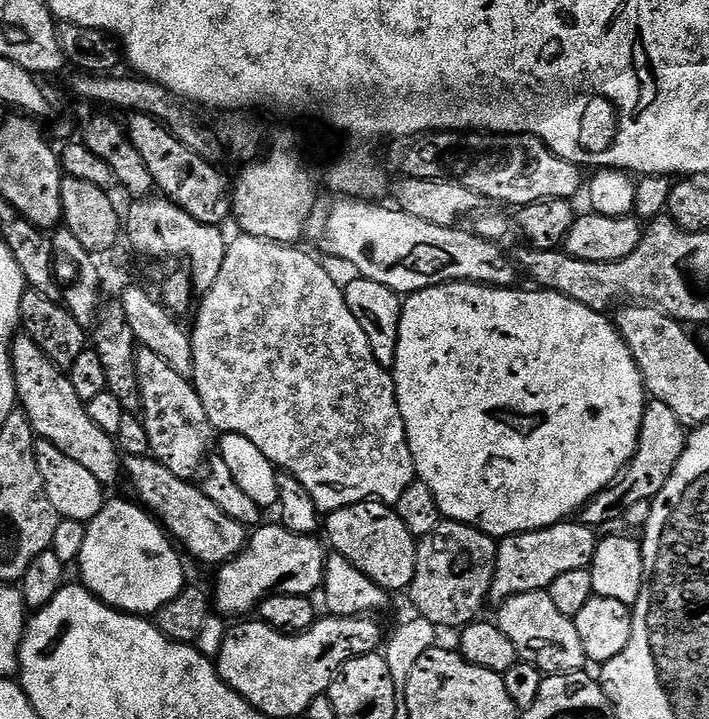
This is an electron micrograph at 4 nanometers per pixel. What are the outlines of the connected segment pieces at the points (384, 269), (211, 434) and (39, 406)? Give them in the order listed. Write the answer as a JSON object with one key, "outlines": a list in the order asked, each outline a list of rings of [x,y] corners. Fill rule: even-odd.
{"outlines":[[[[336,198],[336,201],[328,208],[328,213],[324,216],[324,221],[320,224],[320,248],[328,256],[333,256],[336,260],[345,260],[350,267],[353,268],[353,273],[359,274],[363,279],[370,282],[382,282],[382,286],[386,286],[390,290],[401,294],[411,294],[413,292],[421,292],[427,288],[433,288],[439,284],[486,284],[489,288],[510,288],[517,283],[518,269],[508,256],[503,252],[499,243],[483,240],[470,230],[463,232],[463,227],[447,228],[446,226],[433,226],[430,222],[422,222],[422,218],[414,218],[414,214],[406,214],[400,211],[395,206],[383,208],[380,202],[369,202],[359,198]]],[[[143,346],[136,349],[136,377],[140,387],[140,406],[144,429],[148,435],[149,453],[162,466],[166,466],[170,474],[191,481],[192,475],[203,466],[204,459],[206,464],[208,451],[213,451],[218,436],[206,416],[193,381],[180,376],[178,370],[170,370],[170,365],[158,358],[154,350]]],[[[17,335],[12,341],[12,373],[16,379],[16,399],[19,407],[28,415],[32,430],[37,437],[48,440],[62,454],[74,458],[81,466],[86,466],[94,478],[105,486],[111,486],[116,479],[121,479],[121,453],[113,437],[107,436],[94,422],[90,422],[85,401],[74,394],[74,386],[67,375],[38,350],[38,342],[29,336]]]]}

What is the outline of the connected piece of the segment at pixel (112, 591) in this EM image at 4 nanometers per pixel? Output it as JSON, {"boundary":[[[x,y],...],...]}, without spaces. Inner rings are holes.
{"boundary":[[[109,499],[104,509],[94,519],[87,521],[86,542],[82,542],[82,554],[78,561],[80,580],[83,587],[103,604],[108,604],[118,612],[148,618],[166,606],[166,602],[178,598],[180,591],[186,587],[184,564],[180,561],[181,553],[177,545],[163,527],[139,503],[129,500]]]}

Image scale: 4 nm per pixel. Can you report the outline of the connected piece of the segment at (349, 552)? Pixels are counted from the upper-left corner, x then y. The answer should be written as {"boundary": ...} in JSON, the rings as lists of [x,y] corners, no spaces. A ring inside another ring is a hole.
{"boundary":[[[363,500],[345,508],[327,513],[328,540],[333,544],[335,555],[344,556],[366,578],[374,581],[389,594],[407,593],[414,582],[416,569],[417,537],[406,530],[402,518],[398,518],[395,507],[378,500]]]}

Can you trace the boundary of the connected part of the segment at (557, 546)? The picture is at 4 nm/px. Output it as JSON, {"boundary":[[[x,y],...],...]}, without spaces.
{"boundary":[[[561,522],[537,532],[520,532],[517,536],[505,536],[496,549],[496,569],[490,593],[491,599],[503,602],[510,596],[527,592],[542,592],[550,587],[558,574],[569,570],[591,569],[596,553],[598,536],[583,522]]]}

